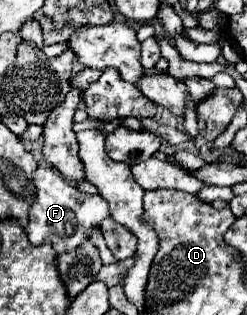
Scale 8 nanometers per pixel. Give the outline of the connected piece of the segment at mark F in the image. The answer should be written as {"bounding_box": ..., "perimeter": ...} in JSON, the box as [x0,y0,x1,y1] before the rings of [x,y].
{"bounding_box":[27,167,109,255],"perimeter":[[[39,167],[35,171],[35,203],[29,213],[27,237],[33,245],[43,245],[51,241],[51,247],[57,255],[77,249],[81,241],[87,241],[93,233],[93,227],[99,227],[105,217],[109,217],[109,205],[101,195],[87,195],[77,191],[71,183],[67,183],[61,173],[51,167]]]}

